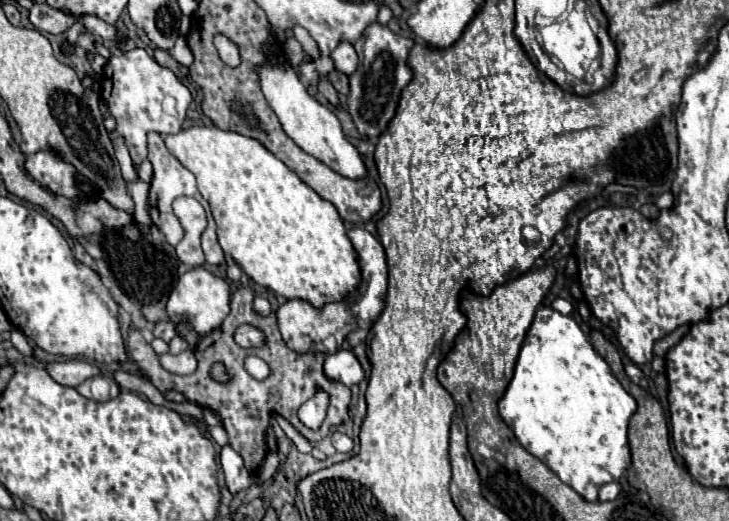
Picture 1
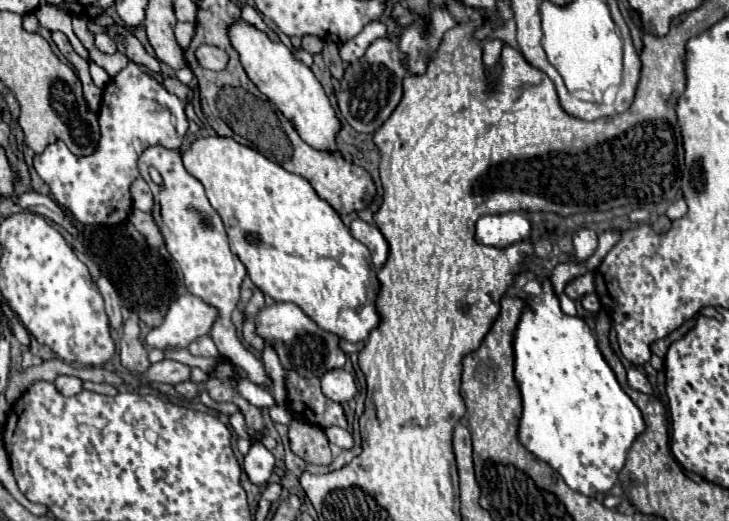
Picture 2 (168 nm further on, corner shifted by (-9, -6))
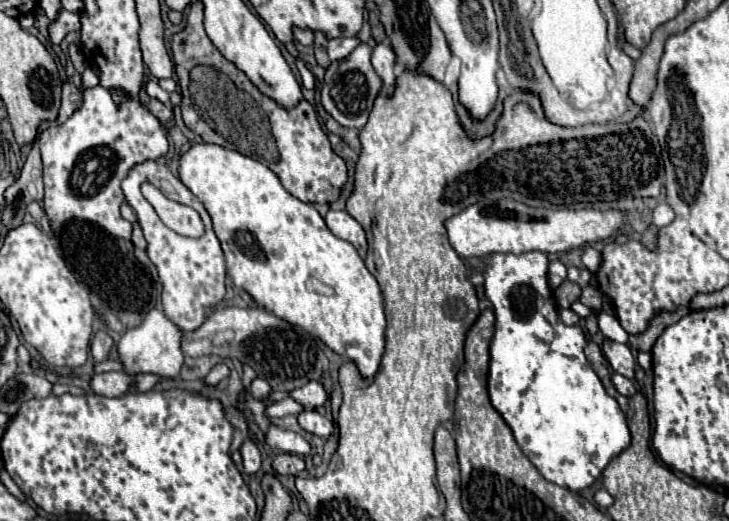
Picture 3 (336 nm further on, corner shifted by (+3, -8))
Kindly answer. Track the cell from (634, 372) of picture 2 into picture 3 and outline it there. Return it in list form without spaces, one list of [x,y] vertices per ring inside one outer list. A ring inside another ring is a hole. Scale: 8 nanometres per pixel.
[[[614,372],[614,374],[612,374],[612,384],[614,384],[614,388],[616,388],[622,396],[632,396],[632,394],[636,392],[632,380],[624,378],[622,374],[616,374],[616,372]]]

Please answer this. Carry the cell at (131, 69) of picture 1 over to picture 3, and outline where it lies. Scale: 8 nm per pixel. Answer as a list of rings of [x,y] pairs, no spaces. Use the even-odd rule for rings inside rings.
[[[96,86],[82,92],[82,106],[64,124],[60,124],[58,128],[48,128],[40,134],[40,152],[44,162],[44,186],[46,186],[44,210],[54,224],[64,224],[66,220],[72,218],[88,220],[110,232],[114,238],[130,240],[132,224],[120,216],[120,204],[124,202],[120,182],[128,176],[128,170],[132,170],[132,166],[166,156],[168,136],[166,130],[160,126],[160,122],[138,100],[128,98],[126,102],[116,106],[110,96],[110,90]]]

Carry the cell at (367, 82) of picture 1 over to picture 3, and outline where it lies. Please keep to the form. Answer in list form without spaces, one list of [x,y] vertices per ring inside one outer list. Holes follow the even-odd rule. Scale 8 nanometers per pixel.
[[[360,44],[360,46],[356,46],[352,50],[350,56],[346,56],[346,58],[342,58],[338,62],[332,62],[332,66],[326,70],[320,98],[322,98],[324,108],[342,126],[362,128],[366,124],[368,114],[372,110],[372,104],[374,104],[374,100],[376,100],[376,96],[378,96],[378,92],[382,88],[380,78],[372,70],[370,54],[372,54],[372,48],[368,44]]]

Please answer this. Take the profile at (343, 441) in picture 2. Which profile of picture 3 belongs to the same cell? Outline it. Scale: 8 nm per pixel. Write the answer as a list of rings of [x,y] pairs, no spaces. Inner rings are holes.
[[[306,410],[306,412],[300,412],[298,416],[300,420],[300,426],[304,430],[308,430],[310,434],[316,434],[316,436],[322,436],[322,438],[328,438],[334,430],[332,426],[332,420],[328,420],[326,416],[318,414],[316,410]]]

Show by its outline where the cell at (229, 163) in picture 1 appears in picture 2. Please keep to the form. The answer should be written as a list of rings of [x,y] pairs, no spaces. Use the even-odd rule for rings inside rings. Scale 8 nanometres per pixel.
[[[224,136],[194,140],[190,148],[182,152],[182,160],[184,168],[206,188],[212,208],[220,214],[226,226],[232,252],[244,262],[250,280],[264,294],[276,302],[298,304],[320,328],[348,342],[362,342],[368,338],[370,330],[378,326],[378,278],[370,250],[350,234],[334,208],[316,194],[308,180],[284,170],[260,152]]]

